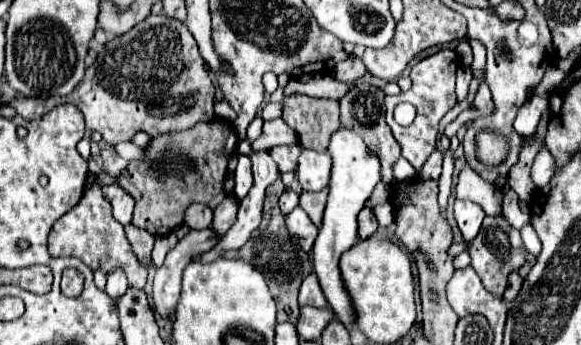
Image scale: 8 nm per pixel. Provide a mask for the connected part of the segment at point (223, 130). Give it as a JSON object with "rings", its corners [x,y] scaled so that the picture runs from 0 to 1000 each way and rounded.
{"rings":[[[361,351],[361,357],[341,357],[327,380],[296,380],[289,391],[262,397],[258,414],[248,426],[248,461],[244,467],[224,467],[220,484],[203,507],[203,536],[220,554],[234,583],[234,629],[227,646],[241,664],[251,664],[265,687],[286,681],[299,670],[317,641],[317,612],[327,588],[361,588],[372,565],[386,554],[386,513],[396,449],[406,438],[406,380],[399,380],[396,351]]]}

